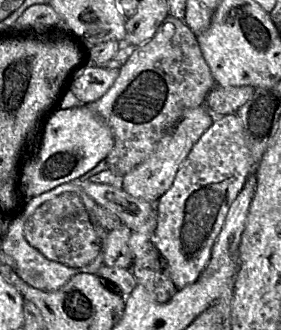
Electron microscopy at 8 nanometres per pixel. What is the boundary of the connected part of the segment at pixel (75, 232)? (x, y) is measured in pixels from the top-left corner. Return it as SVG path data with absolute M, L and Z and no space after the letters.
M65 192L38 207L24 225L28 243L46 258L69 267L83 267L101 252L101 242L96 227L81 198Z

